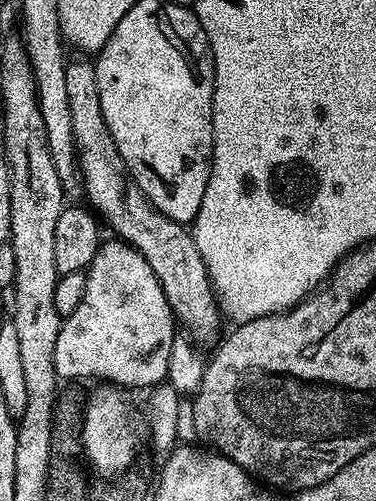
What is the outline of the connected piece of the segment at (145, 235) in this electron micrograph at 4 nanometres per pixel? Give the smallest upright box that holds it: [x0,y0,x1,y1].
[65,57,218,344]

